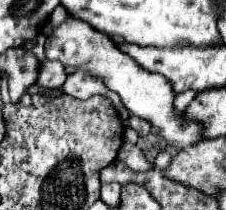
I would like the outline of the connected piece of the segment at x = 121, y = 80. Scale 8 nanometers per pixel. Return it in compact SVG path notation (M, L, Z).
M67 17L67 21L53 31L49 41L45 41L45 57L61 61L65 67L79 67L83 71L89 71L91 75L101 77L103 83L121 97L129 113L147 119L151 125L159 127L161 135L169 143L177 147L187 147L201 141L199 125L195 125L193 121L185 121L183 115L173 113L175 93L171 89L171 83L167 83L165 77L161 75L139 69L139 65L135 65L133 59L125 57L125 53L119 53L111 37L103 33L95 33L91 25L83 25L83 21L75 21L73 17Z

